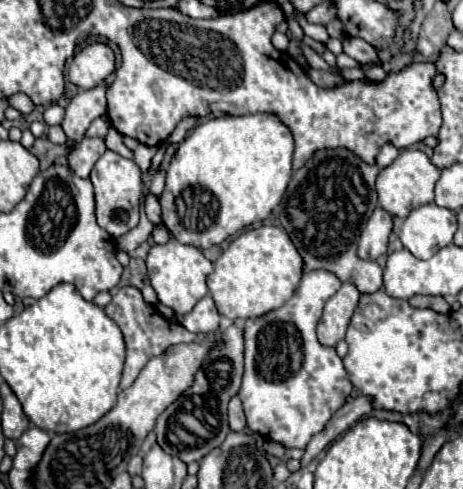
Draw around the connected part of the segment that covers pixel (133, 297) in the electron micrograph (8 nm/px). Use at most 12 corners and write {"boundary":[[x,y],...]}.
{"boundary":[[121,287],[105,313],[127,343],[121,389],[145,363],[197,335],[167,321],[137,287]]}

